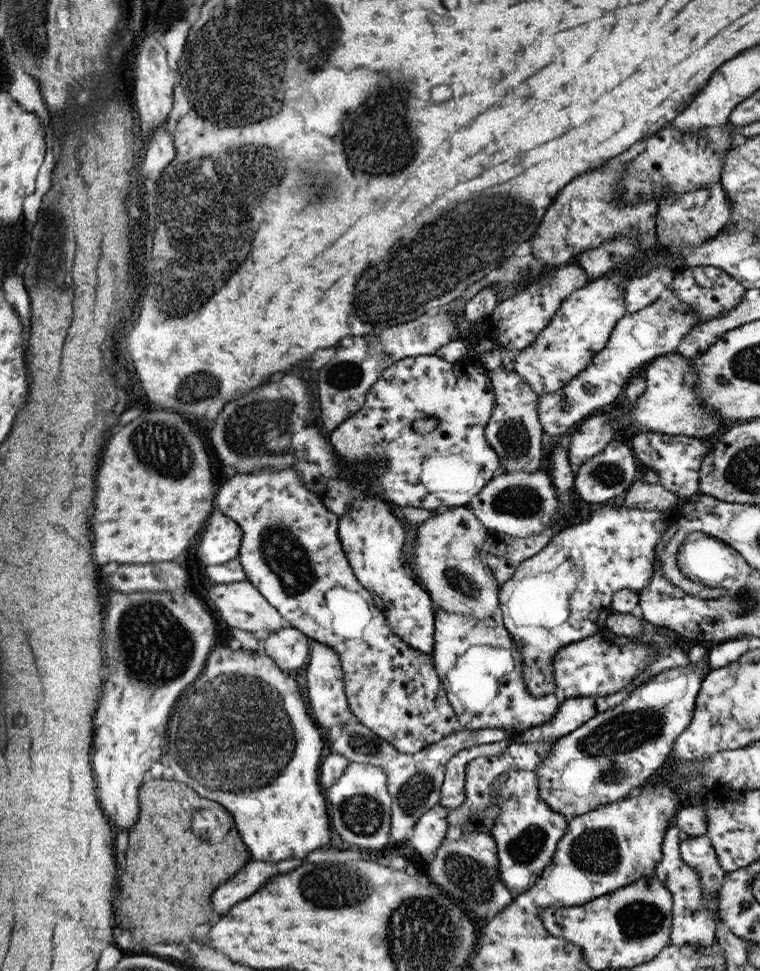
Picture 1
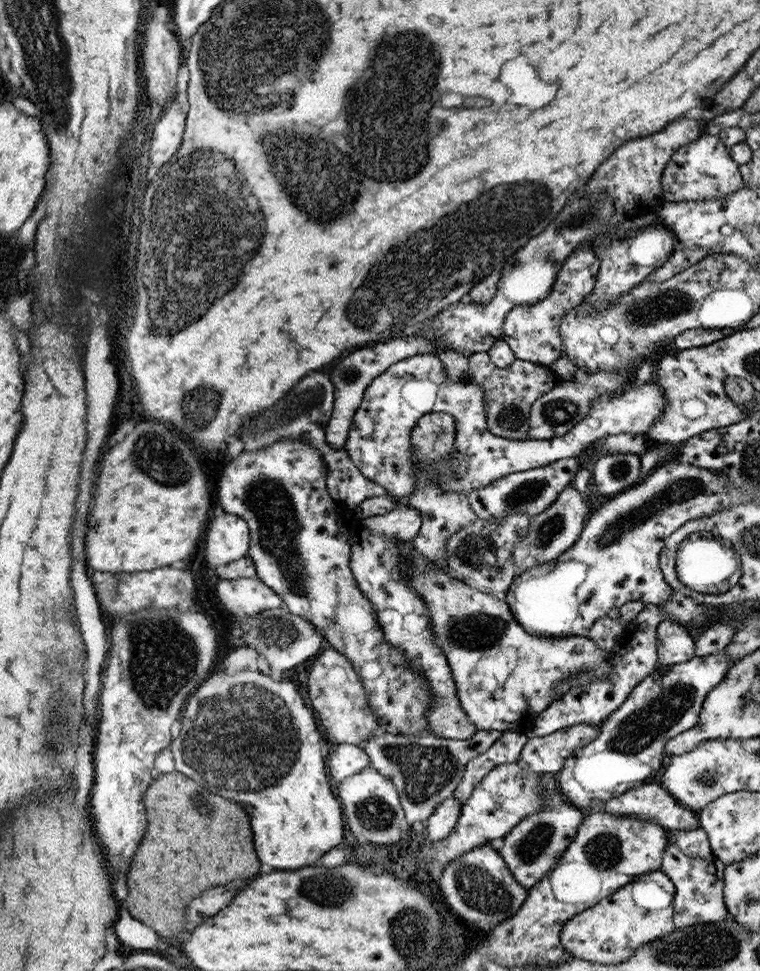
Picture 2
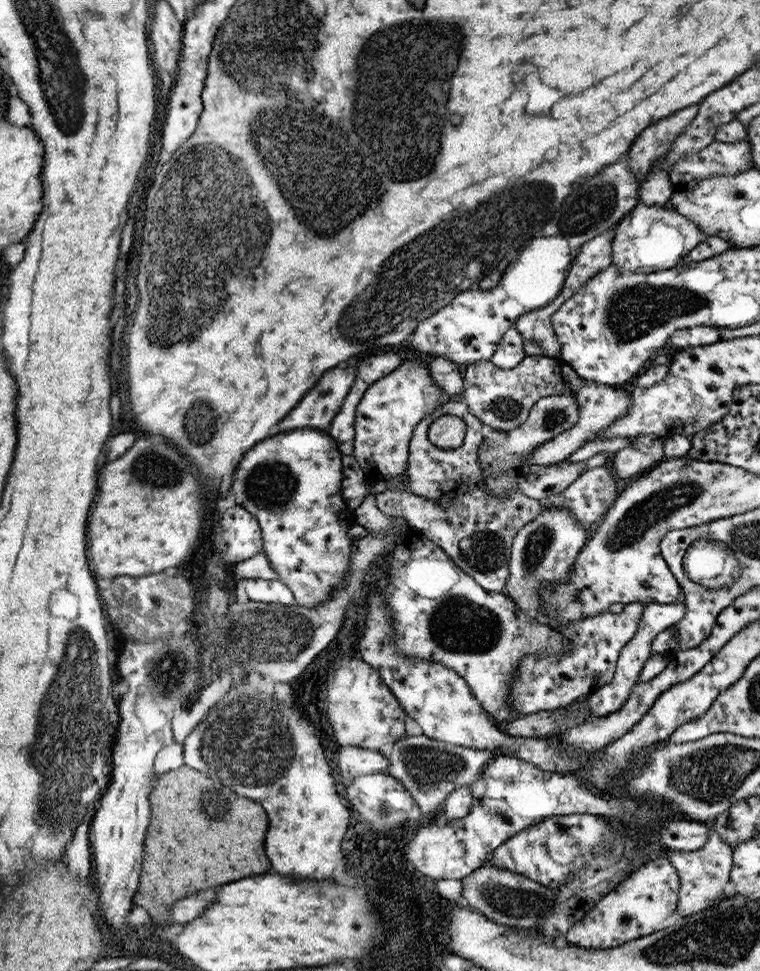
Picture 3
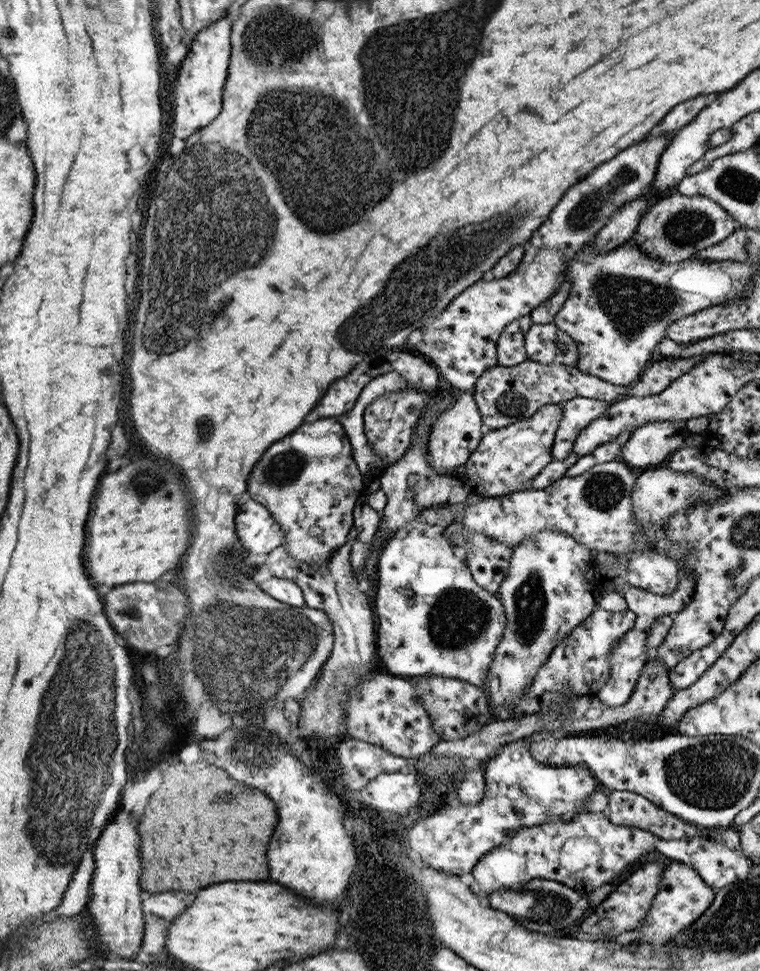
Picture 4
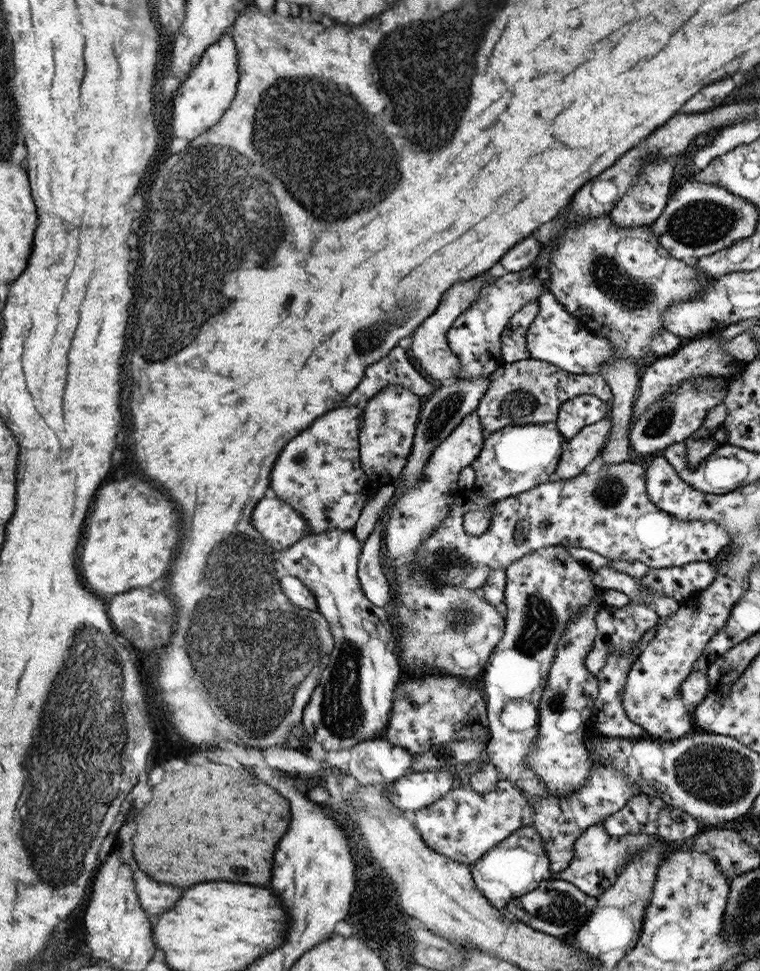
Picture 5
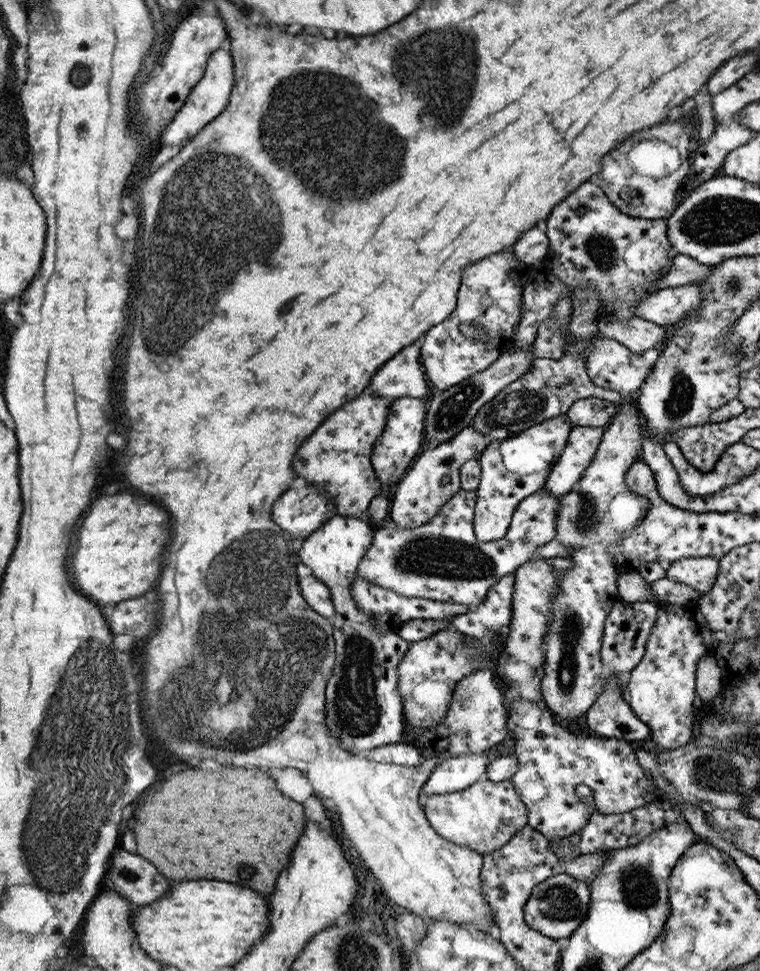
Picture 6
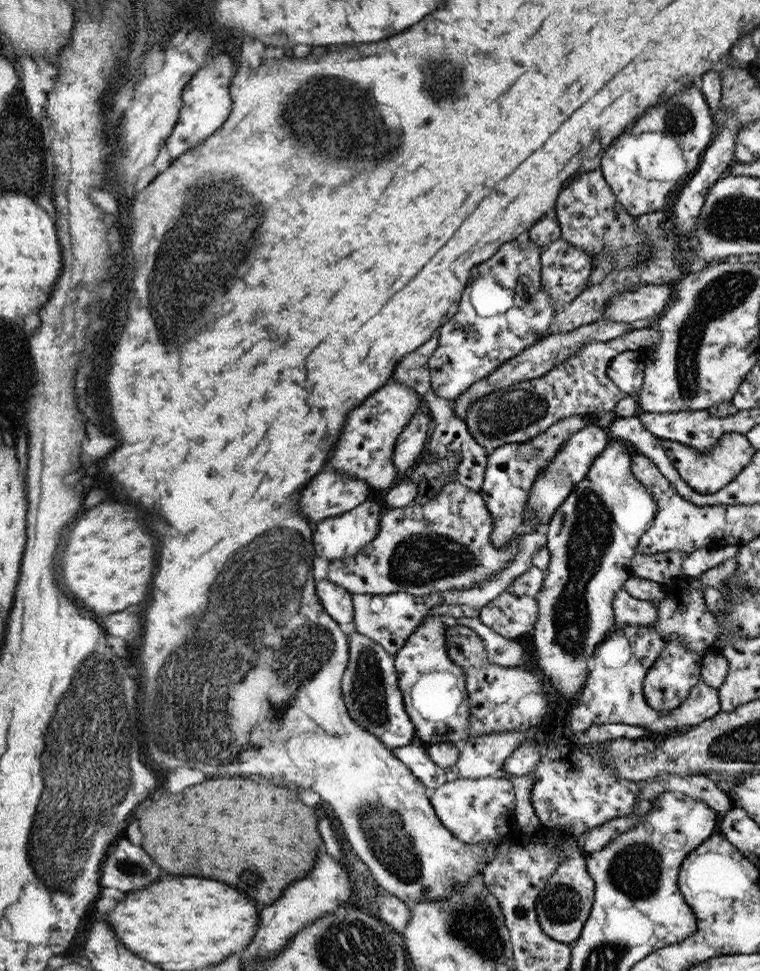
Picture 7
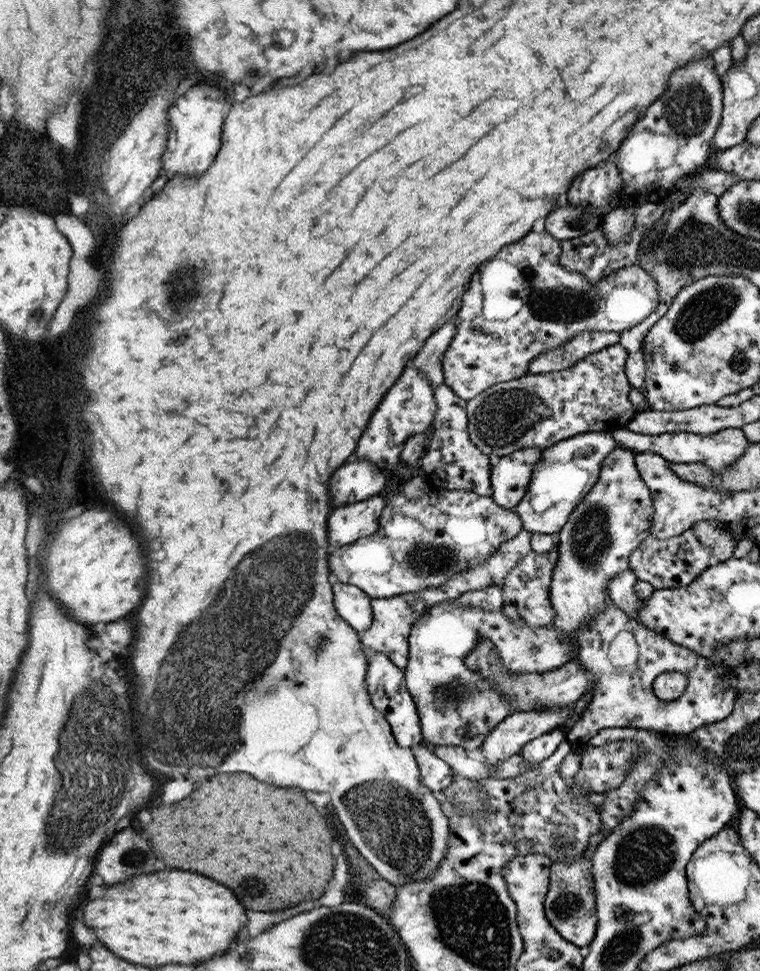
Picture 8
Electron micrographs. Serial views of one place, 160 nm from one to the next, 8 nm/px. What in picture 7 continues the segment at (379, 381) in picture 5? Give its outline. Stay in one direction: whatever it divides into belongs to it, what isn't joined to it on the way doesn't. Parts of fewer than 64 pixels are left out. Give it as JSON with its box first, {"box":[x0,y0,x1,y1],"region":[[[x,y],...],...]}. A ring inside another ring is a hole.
{"box":[391,332,439,396],"region":[[[434,332],[420,348],[402,357],[393,374],[391,382],[401,382],[423,396],[432,390],[432,378],[429,375],[429,361],[439,345],[438,333]]]}

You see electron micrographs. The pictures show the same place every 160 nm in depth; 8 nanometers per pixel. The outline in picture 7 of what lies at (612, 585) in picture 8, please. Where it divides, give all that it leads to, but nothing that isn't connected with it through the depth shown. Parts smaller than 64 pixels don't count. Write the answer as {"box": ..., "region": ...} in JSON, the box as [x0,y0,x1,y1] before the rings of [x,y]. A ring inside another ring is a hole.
{"box":[613,588,658,629],"region":[[[625,588],[620,589],[614,597],[613,610],[617,629],[630,626],[653,627],[658,614],[655,603],[634,598]]]}

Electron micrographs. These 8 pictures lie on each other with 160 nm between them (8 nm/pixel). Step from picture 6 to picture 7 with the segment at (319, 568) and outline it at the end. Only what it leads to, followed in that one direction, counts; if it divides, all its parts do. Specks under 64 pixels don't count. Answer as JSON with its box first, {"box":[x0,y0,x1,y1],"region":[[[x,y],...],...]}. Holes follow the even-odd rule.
{"box":[313,500,416,748],"region":[[[370,500],[348,513],[342,513],[318,523],[317,533],[313,534],[313,545],[316,546],[317,556],[332,562],[358,555],[360,550],[373,541],[380,532],[382,515],[382,506]],[[348,635],[349,664],[343,672],[340,688],[342,700],[348,706],[349,714],[364,730],[370,730],[388,748],[409,745],[416,736],[416,729],[404,703],[403,691],[400,689],[396,658],[381,645],[366,635]]]}

